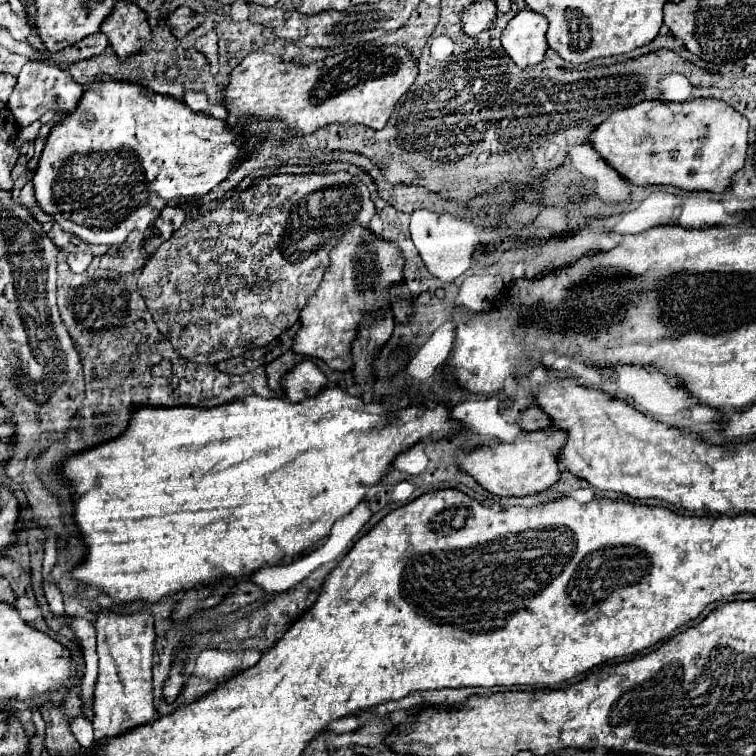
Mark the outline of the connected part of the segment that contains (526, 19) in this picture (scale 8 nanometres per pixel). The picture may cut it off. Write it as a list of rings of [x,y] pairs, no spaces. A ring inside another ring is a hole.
[[[523,9],[503,29],[501,35],[503,49],[521,69],[537,65],[547,49],[545,31],[547,19],[539,13]]]

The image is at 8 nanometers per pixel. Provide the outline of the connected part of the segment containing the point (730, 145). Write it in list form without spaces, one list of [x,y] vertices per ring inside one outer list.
[[[691,99],[683,103],[641,101],[615,111],[609,119],[597,125],[589,135],[589,143],[607,165],[633,185],[673,185],[683,191],[723,193],[731,175],[745,165],[747,129],[747,119],[719,99]]]

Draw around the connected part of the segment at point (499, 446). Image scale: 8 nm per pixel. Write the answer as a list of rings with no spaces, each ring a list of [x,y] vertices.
[[[541,429],[517,437],[513,443],[495,441],[493,447],[479,447],[473,453],[465,453],[457,459],[459,467],[469,473],[483,489],[499,497],[523,497],[549,489],[561,477],[559,451],[567,441],[563,429]]]

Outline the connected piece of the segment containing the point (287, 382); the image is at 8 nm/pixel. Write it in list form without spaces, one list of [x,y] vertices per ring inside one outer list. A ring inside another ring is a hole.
[[[301,361],[291,371],[283,375],[283,389],[291,403],[299,403],[307,397],[313,397],[325,387],[325,375],[313,361]]]

